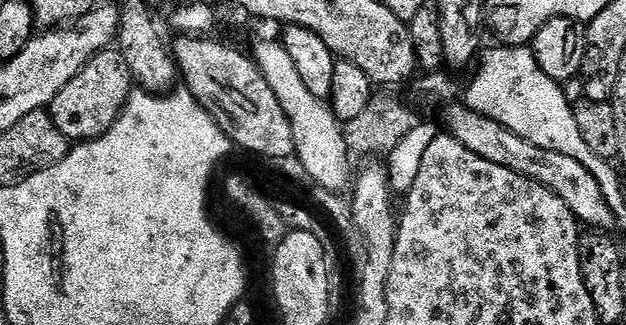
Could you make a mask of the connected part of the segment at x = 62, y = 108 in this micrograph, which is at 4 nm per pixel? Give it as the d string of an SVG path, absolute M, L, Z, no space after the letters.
M117 49L100 51L53 97L49 114L57 129L70 141L86 141L100 139L105 132L119 119L127 98L131 96L133 80L129 65L125 65L125 57Z

